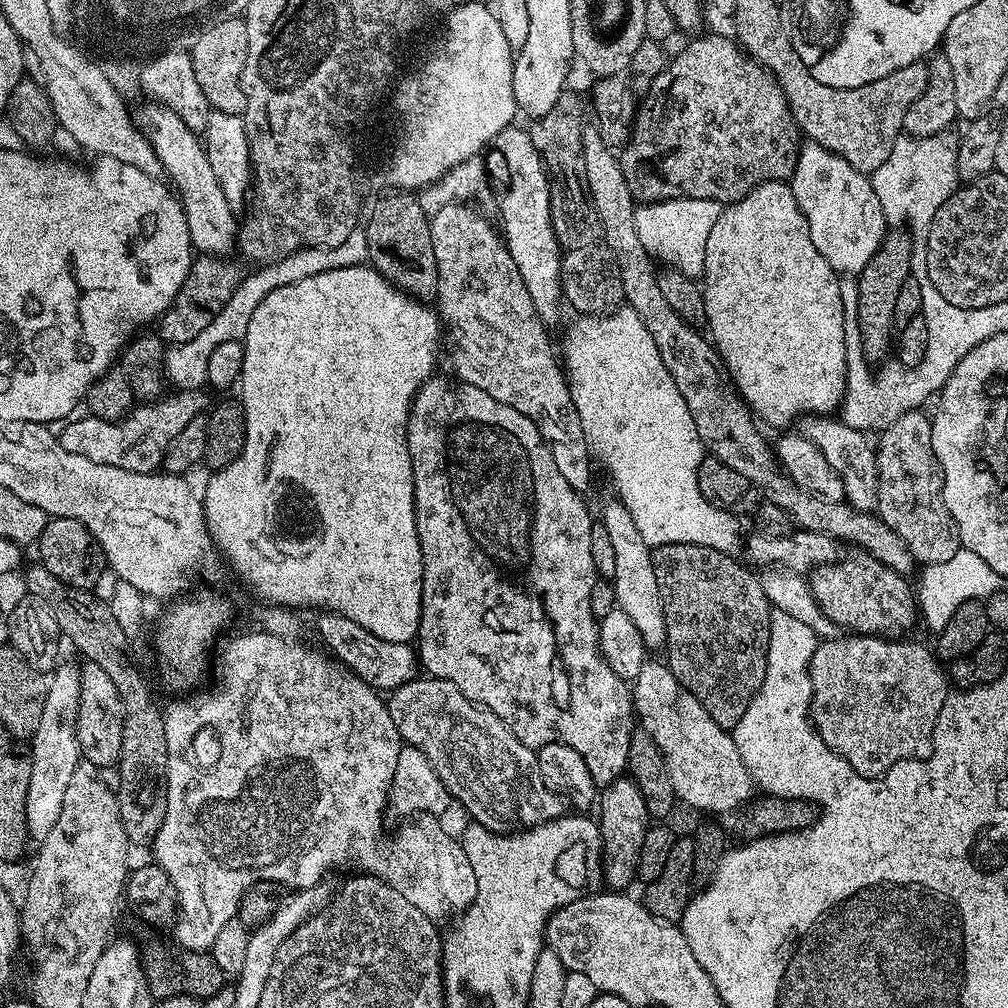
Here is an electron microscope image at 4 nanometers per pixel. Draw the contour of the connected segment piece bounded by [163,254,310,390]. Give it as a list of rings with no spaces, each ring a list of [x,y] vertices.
[[[293,254],[265,263],[263,266],[257,267],[260,269],[250,273],[249,276],[247,273],[234,290],[234,294],[230,294],[230,302],[226,302],[226,306],[222,306],[222,310],[218,310],[214,322],[210,322],[210,326],[206,326],[206,330],[202,330],[202,334],[198,334],[198,338],[190,338],[190,342],[185,344],[171,345],[165,351],[163,371],[166,373],[167,379],[169,381],[172,379],[177,384],[175,387],[180,390],[185,388],[203,389],[208,384],[208,367],[214,350],[218,350],[218,346],[222,346],[222,342],[243,341],[246,326],[250,326],[250,318],[254,315],[254,310],[258,310],[258,302],[262,302],[262,298],[266,298],[266,294],[270,294],[270,290],[278,290],[278,286],[286,286],[290,282],[306,278],[309,266],[310,264],[298,266],[298,255]]]

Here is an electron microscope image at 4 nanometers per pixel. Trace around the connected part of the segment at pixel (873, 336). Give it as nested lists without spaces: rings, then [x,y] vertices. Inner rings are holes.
[[[889,230],[884,233],[882,246],[874,254],[874,258],[870,258],[870,262],[866,262],[866,266],[858,273],[858,330],[861,331],[862,350],[869,361],[882,359],[884,351],[893,347],[896,328],[894,302],[898,302],[898,290],[902,290],[902,282],[911,277],[913,251],[911,232]]]

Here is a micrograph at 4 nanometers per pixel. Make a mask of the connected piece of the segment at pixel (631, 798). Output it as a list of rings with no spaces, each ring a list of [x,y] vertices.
[[[622,775],[614,782],[603,785],[598,792],[598,823],[600,837],[604,843],[602,853],[602,880],[609,889],[624,890],[631,880],[637,879],[638,850],[642,850],[642,838],[650,827],[650,817],[646,810],[646,798],[638,790],[636,781]]]

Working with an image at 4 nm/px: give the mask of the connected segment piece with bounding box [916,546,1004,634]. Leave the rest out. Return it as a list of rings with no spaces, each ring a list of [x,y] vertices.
[[[961,547],[951,559],[938,563],[925,565],[921,569],[920,582],[916,585],[917,607],[922,614],[925,624],[939,634],[950,618],[954,616],[954,611],[959,606],[970,600],[985,600],[992,593],[1001,591],[1004,586],[1004,578],[991,570],[990,566],[974,554],[969,548]]]

